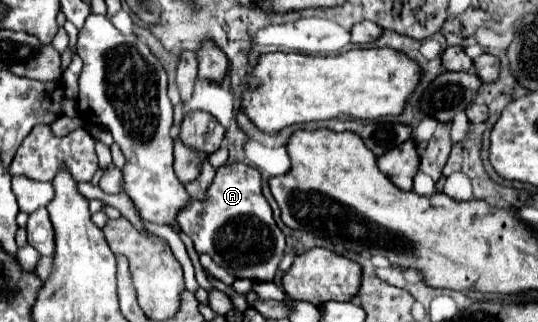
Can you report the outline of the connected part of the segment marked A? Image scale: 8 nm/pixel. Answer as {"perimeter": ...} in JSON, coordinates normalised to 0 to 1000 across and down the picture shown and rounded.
{"perimeter":[[[420,509],[401,528],[401,553],[387,584],[387,621],[357,621],[353,646],[331,665],[335,708],[361,752],[368,789],[387,789],[439,863],[468,863],[502,876],[517,839],[520,789],[528,789],[528,727],[506,677],[506,652],[487,609],[483,534],[461,509]]]}

